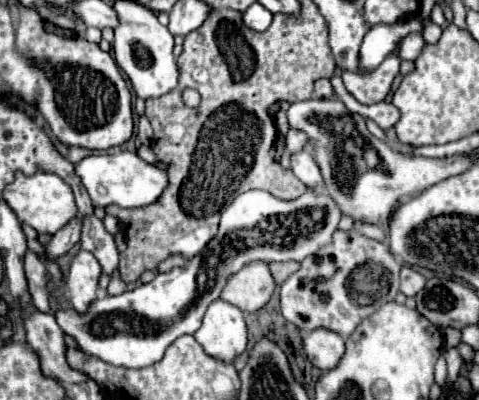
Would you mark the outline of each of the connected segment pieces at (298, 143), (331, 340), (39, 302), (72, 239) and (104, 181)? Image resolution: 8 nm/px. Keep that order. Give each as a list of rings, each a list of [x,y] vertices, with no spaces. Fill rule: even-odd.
[[[288,130],[286,134],[286,152],[296,154],[306,146],[306,134],[298,134],[298,130]]]
[[[318,328],[304,338],[304,352],[308,360],[320,370],[332,370],[344,356],[344,338],[332,330]]]
[[[26,252],[24,258],[24,268],[26,268],[26,278],[28,278],[28,286],[30,286],[30,294],[32,294],[32,302],[40,312],[50,312],[50,302],[48,302],[48,288],[46,288],[46,266],[44,262],[34,254],[34,252]]]
[[[74,220],[72,224],[64,226],[62,230],[58,230],[58,234],[54,234],[50,238],[50,242],[44,244],[44,252],[46,252],[46,260],[58,260],[60,256],[64,256],[76,242],[80,242],[80,230],[82,224],[78,220]]]
[[[136,152],[92,154],[82,158],[74,166],[74,172],[80,176],[94,206],[116,204],[122,208],[138,208],[156,202],[166,188],[166,170],[144,162]]]

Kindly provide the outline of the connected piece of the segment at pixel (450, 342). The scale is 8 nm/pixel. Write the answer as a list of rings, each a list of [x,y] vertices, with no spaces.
[[[446,328],[444,330],[444,346],[446,348],[452,348],[452,346],[458,346],[462,342],[462,332],[456,330],[456,328]]]

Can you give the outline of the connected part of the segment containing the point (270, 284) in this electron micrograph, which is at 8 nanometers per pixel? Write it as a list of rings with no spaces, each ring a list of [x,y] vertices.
[[[250,262],[228,280],[220,298],[238,306],[240,310],[256,312],[270,302],[274,288],[276,284],[268,264]]]

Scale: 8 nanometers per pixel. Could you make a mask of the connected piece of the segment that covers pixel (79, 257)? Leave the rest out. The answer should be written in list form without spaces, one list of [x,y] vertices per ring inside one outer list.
[[[80,250],[74,256],[68,278],[66,278],[68,296],[70,296],[74,310],[78,310],[78,312],[86,310],[86,306],[90,306],[90,302],[96,298],[100,274],[102,274],[102,270],[100,270],[94,254]]]

